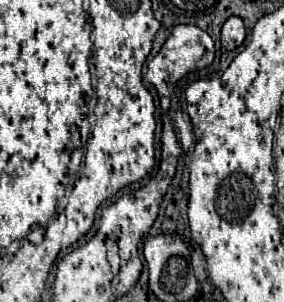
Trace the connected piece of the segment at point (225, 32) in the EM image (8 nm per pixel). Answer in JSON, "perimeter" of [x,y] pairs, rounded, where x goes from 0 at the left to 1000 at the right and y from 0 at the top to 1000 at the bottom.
{"perimeter":[[[810,53],[789,86],[782,86],[782,152],[796,166],[831,166],[866,126],[866,93],[852,60],[838,53]]]}

